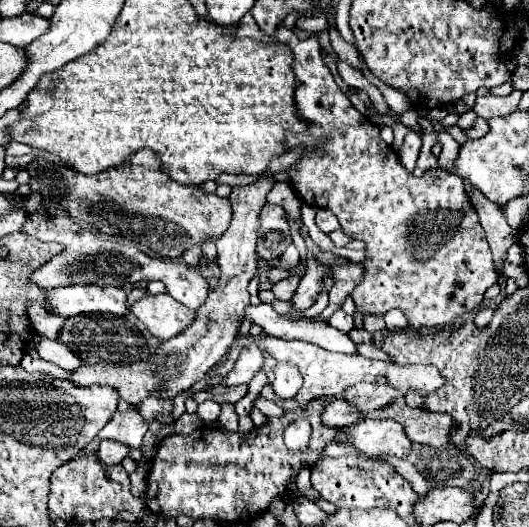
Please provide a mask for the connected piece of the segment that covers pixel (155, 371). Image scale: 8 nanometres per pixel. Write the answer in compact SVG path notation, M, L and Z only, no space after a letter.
M274 177L270 179L258 179L252 185L246 187L232 187L230 203L232 203L232 223L230 229L216 241L216 263L220 267L220 283L216 289L210 291L206 303L198 309L196 321L178 337L172 337L170 341L164 341L158 345L152 357L146 361L136 361L134 365L112 365L112 367L100 367L100 365L84 365L78 369L72 377L72 383L76 385L110 385L118 389L120 399L140 405L146 397L156 399L174 399L176 395L188 391L194 383L198 383L208 369L218 365L218 361L226 355L230 345L234 343L234 337L238 333L238 327L244 319L244 311L250 305L248 295L248 283L256 275L258 259L256 259L256 235L258 235L258 213L262 205L266 205L266 195L270 193L274 185Z

